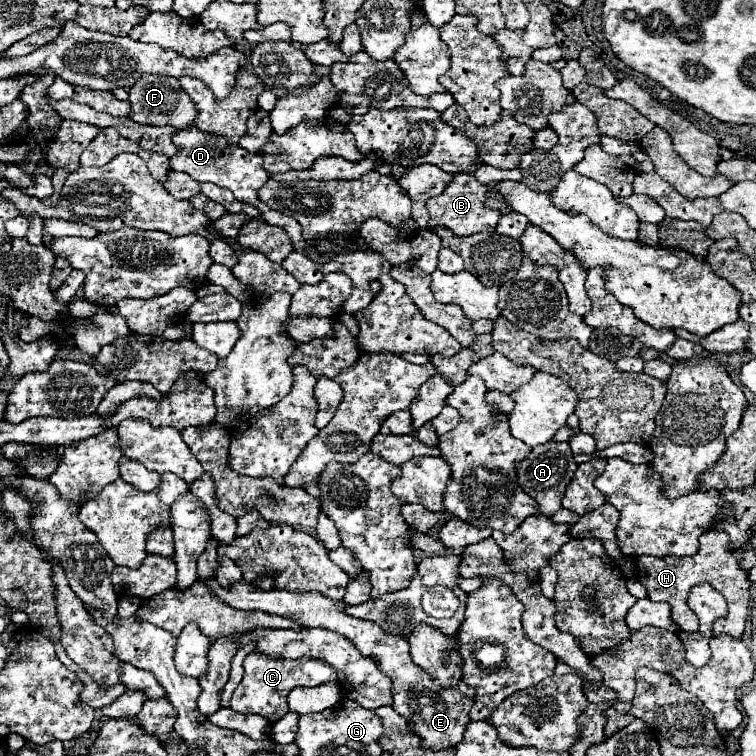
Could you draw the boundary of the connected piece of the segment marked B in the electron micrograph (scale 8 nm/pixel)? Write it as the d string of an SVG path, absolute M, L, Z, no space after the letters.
M455 173L453 177L455 179L451 181L451 185L447 185L447 189L441 195L431 197L427 201L427 209L431 215L429 229L433 229L435 225L441 223L461 237L471 235L471 233L479 233L479 231L495 231L495 225L497 225L501 213L497 209L491 209L485 205L489 187L481 185L473 173Z

